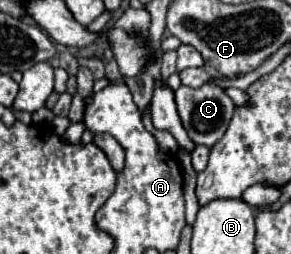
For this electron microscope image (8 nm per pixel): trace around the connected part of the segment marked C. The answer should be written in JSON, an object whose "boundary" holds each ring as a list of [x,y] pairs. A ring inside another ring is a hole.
{"boundary":[[[207,82],[201,88],[191,88],[191,86],[179,86],[179,90],[175,92],[175,102],[177,102],[177,110],[183,122],[185,132],[189,134],[189,138],[193,140],[193,144],[197,146],[207,146],[211,148],[213,144],[217,144],[221,140],[221,136],[227,130],[229,118],[233,116],[235,104],[233,100],[223,92],[223,88]]]}

